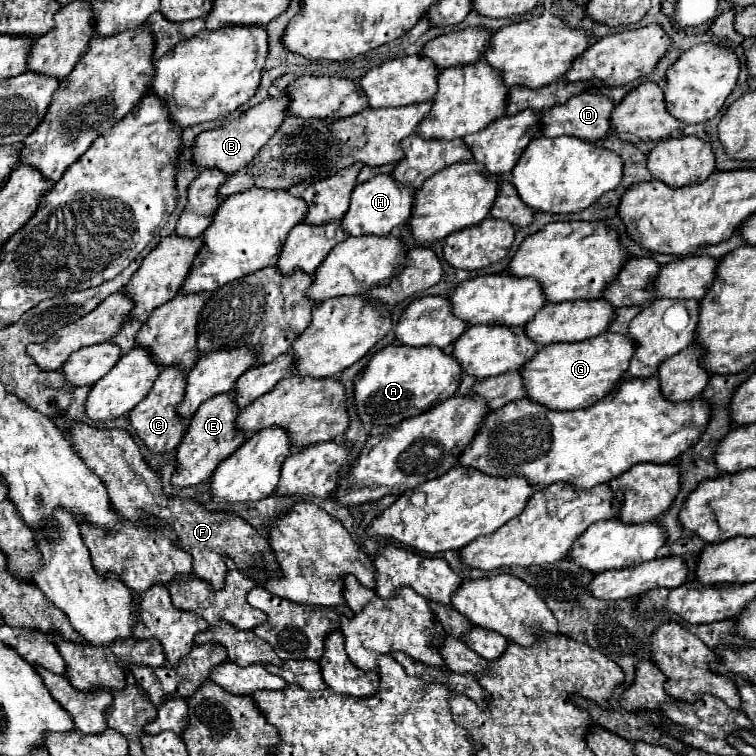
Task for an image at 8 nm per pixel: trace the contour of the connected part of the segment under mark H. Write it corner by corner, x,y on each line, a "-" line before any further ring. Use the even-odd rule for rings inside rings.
391,174
373,176
367,182
355,186
355,190
351,194
349,212
343,218
343,228
345,228
345,232
349,232
349,236
363,236
363,234
385,236
393,228
405,224
411,218
413,198
415,198
415,190
393,180

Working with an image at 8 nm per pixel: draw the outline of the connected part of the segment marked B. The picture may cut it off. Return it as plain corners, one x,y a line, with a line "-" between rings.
283,94
279,98
267,98
257,106
251,106
249,110
245,110
239,118
213,128
213,130
205,130
197,136
197,144
195,144
195,162
201,168
219,168
227,174
235,174
237,170
241,170
245,164
249,164
257,152
267,144
267,140
277,132
279,124
287,118
287,108
289,108
289,96

